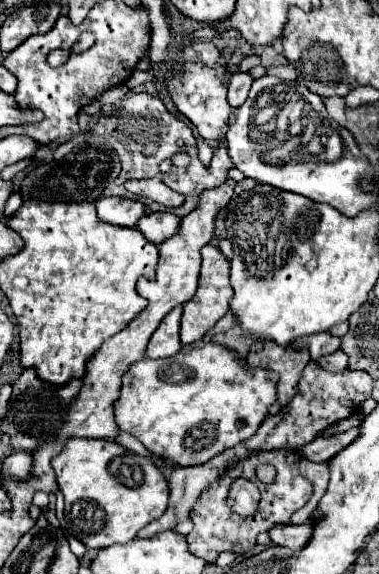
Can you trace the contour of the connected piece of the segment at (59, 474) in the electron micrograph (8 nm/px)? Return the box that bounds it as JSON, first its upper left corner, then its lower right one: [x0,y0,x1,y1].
[52,437,168,549]

